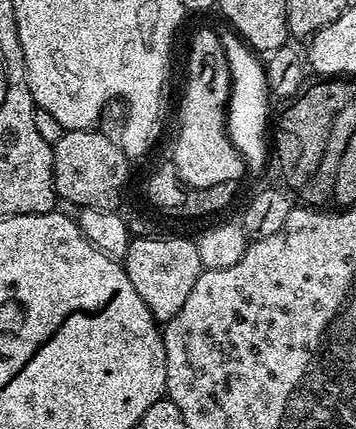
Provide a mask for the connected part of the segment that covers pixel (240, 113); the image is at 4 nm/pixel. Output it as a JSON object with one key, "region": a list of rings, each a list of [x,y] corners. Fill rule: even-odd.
{"region":[[[223,26],[218,29],[218,33],[231,75],[231,99],[227,101],[227,133],[231,135],[235,149],[242,154],[246,167],[259,168],[267,160],[267,148],[269,152],[269,120],[267,124],[269,93],[263,69],[264,61],[234,28]]]}

